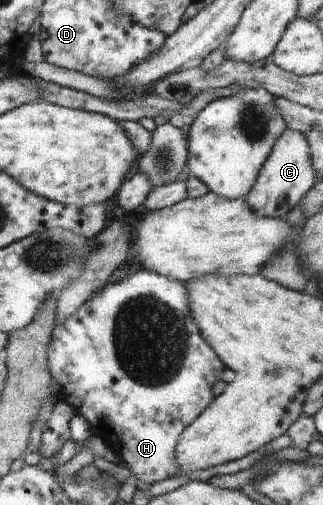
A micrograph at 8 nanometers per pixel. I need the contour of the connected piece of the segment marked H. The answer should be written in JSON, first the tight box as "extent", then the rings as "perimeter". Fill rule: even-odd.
{"extent":[47,267,225,485],"perimeter":[[[138,267],[135,274],[125,278],[120,282],[107,283],[101,290],[98,290],[92,297],[81,306],[71,318],[65,318],[63,322],[56,322],[52,330],[51,342],[47,348],[48,367],[56,385],[58,395],[64,395],[64,400],[72,402],[72,407],[76,415],[84,416],[91,425],[92,431],[105,439],[105,442],[114,448],[114,452],[119,456],[119,461],[125,470],[136,476],[140,485],[155,484],[171,476],[182,475],[177,458],[175,458],[175,448],[183,430],[187,428],[200,414],[211,404],[215,398],[213,386],[217,381],[221,381],[221,374],[225,369],[221,358],[213,352],[213,348],[203,340],[189,308],[189,294],[187,294],[187,284],[178,280],[167,278],[165,275],[151,272],[150,270]]]}

